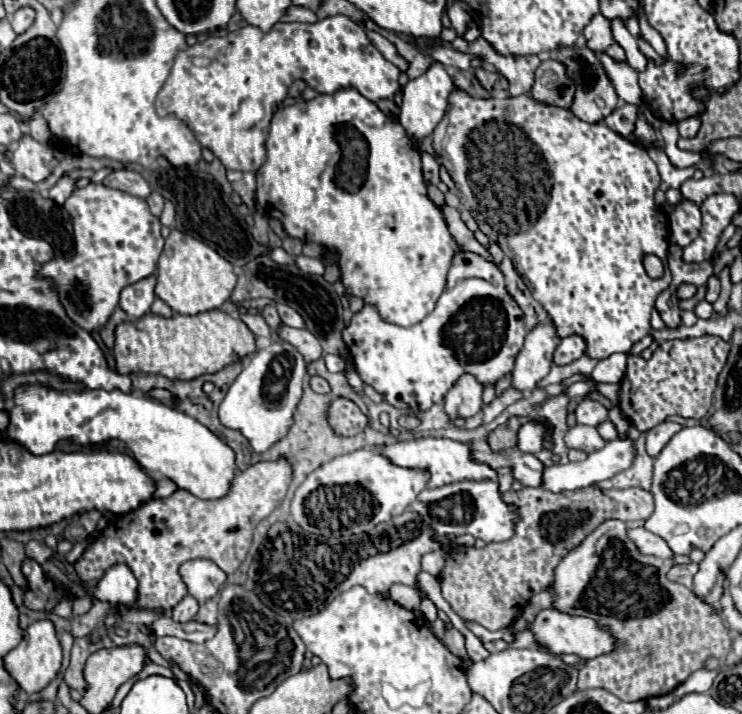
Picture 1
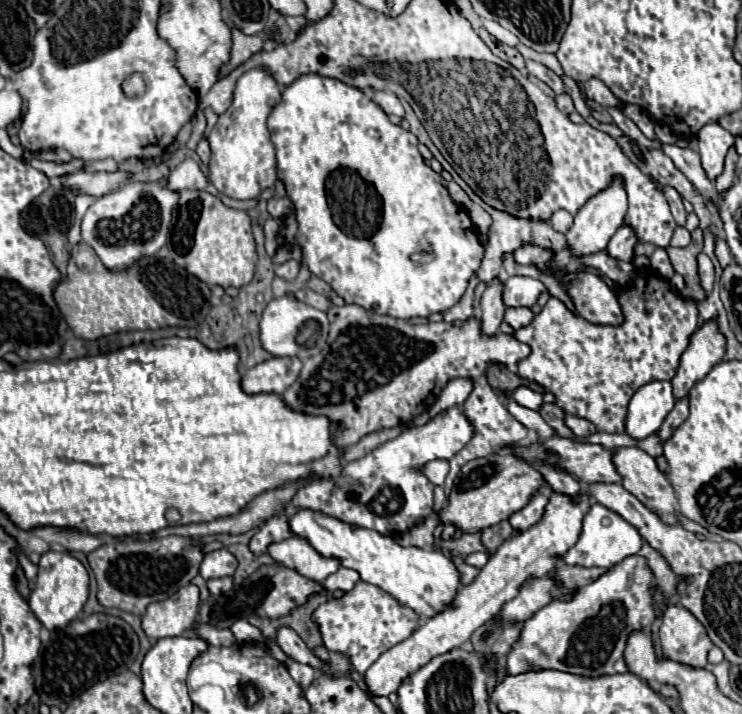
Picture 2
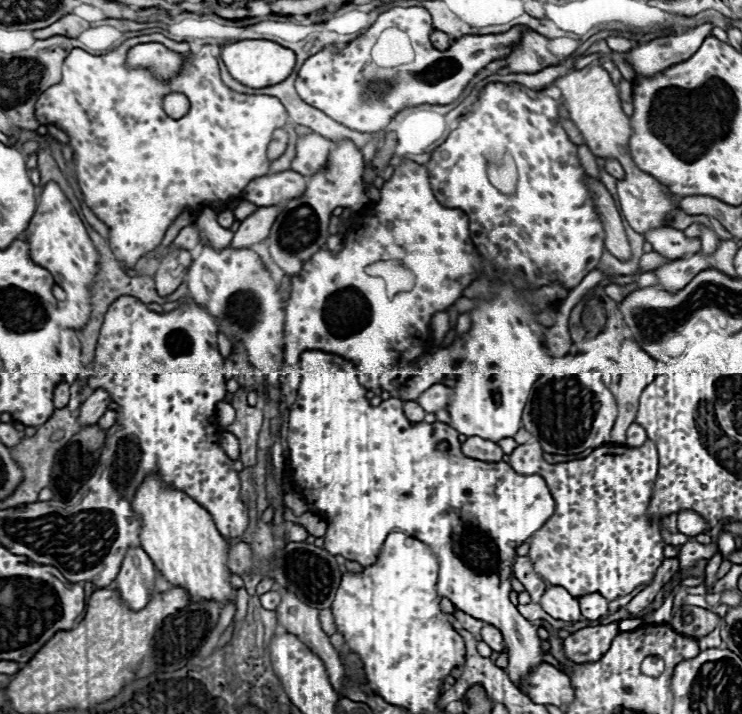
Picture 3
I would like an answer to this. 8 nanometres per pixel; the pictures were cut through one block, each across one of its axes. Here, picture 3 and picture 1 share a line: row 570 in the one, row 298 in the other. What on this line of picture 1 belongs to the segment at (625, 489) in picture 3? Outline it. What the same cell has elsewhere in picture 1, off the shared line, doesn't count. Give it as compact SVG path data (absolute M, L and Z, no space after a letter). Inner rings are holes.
M460 88L452 90L448 112L434 130L434 150L456 182L454 194L472 212L480 230L512 260L532 296L554 320L558 336L582 336L588 356L598 360L614 352L630 354L630 348L650 332L654 302L672 280L666 268L670 246L668 218L654 200L660 174L648 150L610 130L604 122L582 122L570 110L538 104L538 100L526 94L514 98L474 98ZM492 130L500 134L496 136ZM540 220L542 226L536 226ZM646 254L662 260L662 278L654 280L646 274L642 264Z

